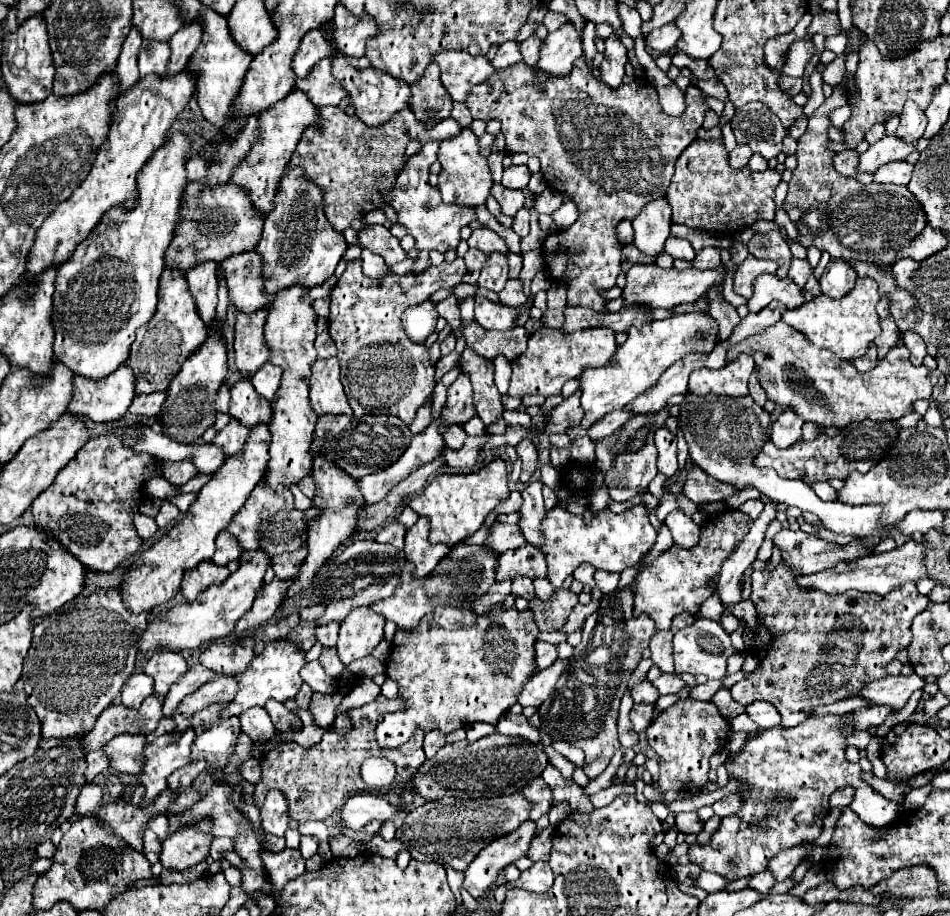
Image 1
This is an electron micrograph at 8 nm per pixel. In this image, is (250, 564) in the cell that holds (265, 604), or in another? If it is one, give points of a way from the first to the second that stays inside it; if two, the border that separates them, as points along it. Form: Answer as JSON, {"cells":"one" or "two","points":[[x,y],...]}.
{"cells":"two","points":[[233,633],[237,622],[241,619],[241,616],[245,615],[245,612],[251,609],[257,594],[261,591],[264,584]]}

